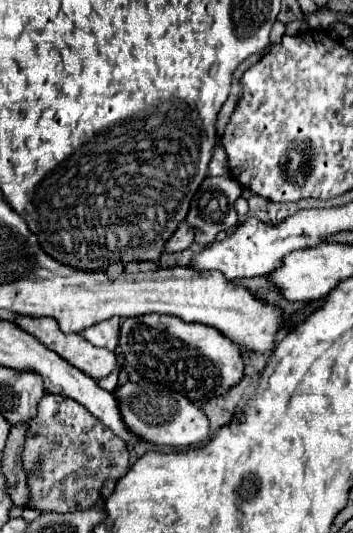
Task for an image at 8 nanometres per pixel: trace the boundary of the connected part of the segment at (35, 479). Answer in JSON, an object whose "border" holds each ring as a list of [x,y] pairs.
{"border":[[[47,393],[37,407],[37,415],[27,423],[29,433],[25,435],[25,447],[21,455],[23,471],[27,475],[29,503],[27,507],[37,511],[77,511],[95,507],[99,501],[99,489],[105,479],[117,481],[129,469],[129,451],[125,441],[117,437],[109,427],[105,427],[97,417],[93,417],[83,405],[69,397]]]}

